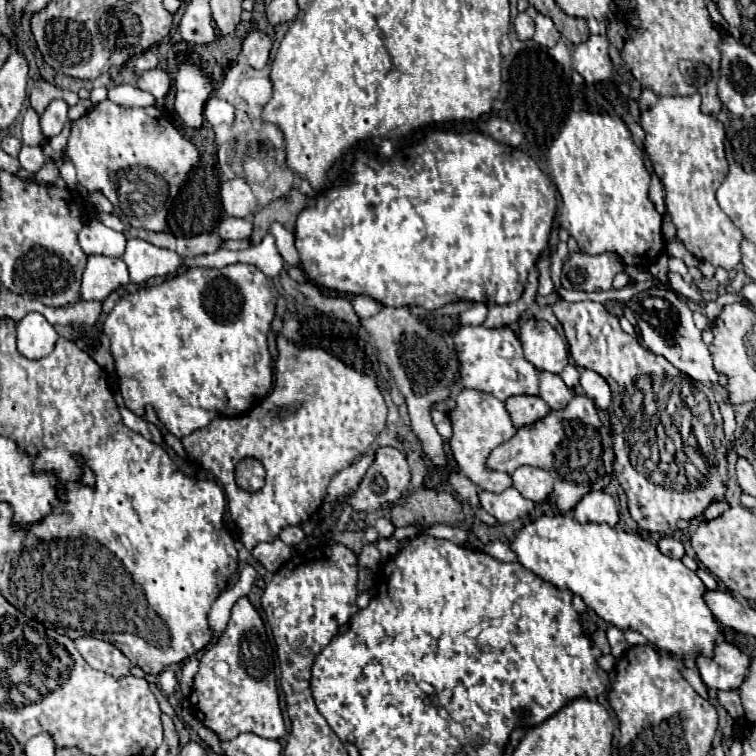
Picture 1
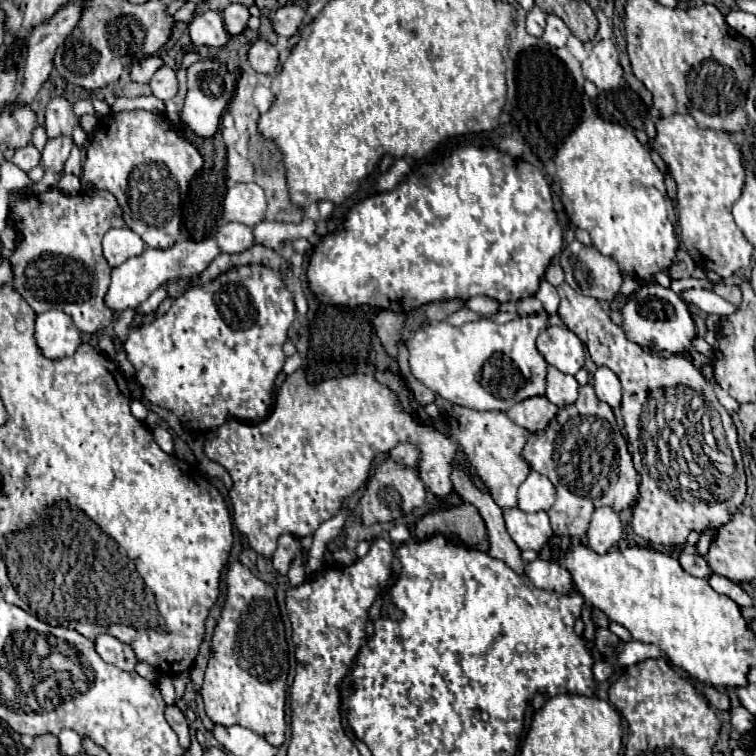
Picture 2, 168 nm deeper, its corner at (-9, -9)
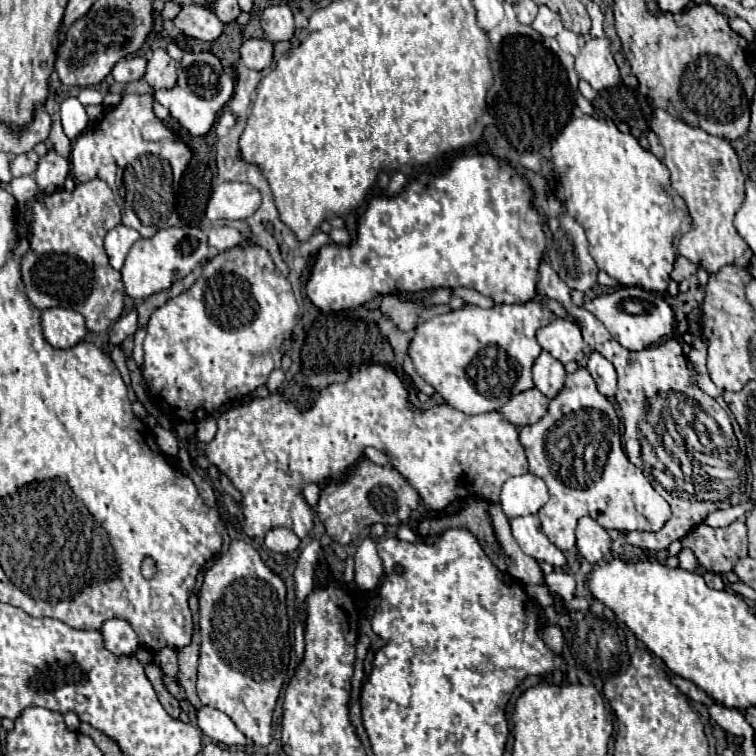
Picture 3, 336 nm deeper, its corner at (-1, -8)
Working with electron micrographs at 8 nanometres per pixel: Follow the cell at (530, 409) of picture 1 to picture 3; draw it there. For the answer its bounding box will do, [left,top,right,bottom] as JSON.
[501,388,549,428]

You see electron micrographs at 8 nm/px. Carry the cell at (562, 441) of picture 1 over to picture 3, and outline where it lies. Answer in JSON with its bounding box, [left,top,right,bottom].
[519,368,671,552]

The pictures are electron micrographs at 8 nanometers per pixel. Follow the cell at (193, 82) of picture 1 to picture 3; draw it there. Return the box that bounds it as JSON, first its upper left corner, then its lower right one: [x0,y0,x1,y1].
[155,52,233,136]

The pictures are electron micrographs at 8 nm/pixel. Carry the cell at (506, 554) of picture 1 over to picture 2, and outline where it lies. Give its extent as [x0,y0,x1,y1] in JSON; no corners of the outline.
[525,559,573,593]

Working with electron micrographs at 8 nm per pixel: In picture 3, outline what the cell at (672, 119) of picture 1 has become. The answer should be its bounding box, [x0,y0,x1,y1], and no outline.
[649,110,747,274]

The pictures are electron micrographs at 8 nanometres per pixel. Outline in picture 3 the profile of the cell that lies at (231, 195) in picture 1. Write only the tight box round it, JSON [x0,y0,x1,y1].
[205,182,261,220]

